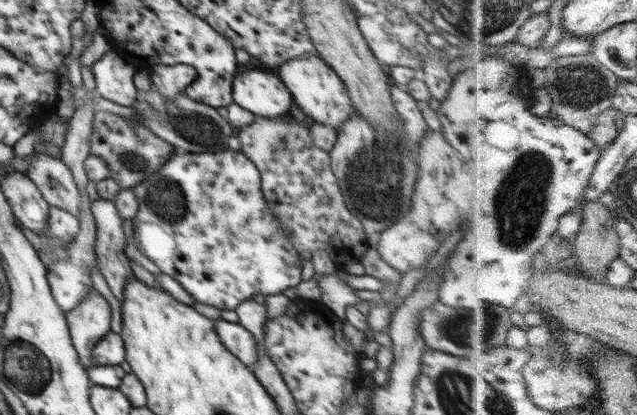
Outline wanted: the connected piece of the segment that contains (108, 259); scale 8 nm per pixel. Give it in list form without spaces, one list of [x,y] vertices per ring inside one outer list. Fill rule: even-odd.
[[[100,197],[91,203],[90,209],[96,224],[95,254],[98,268],[114,297],[122,302],[127,281],[135,277],[134,269],[123,251],[129,242],[122,230],[123,219],[112,200]]]

